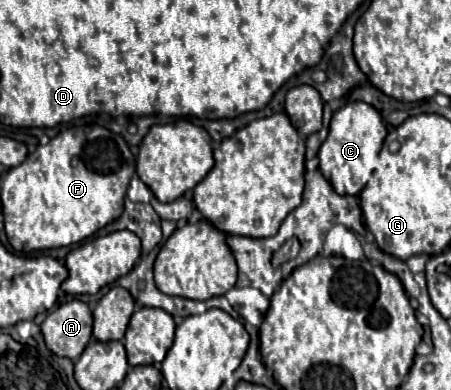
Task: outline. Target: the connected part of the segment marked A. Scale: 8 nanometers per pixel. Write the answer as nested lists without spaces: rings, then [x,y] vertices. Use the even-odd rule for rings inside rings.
[[[74,299],[52,311],[40,327],[50,351],[76,361],[92,339],[92,323],[90,307]]]

